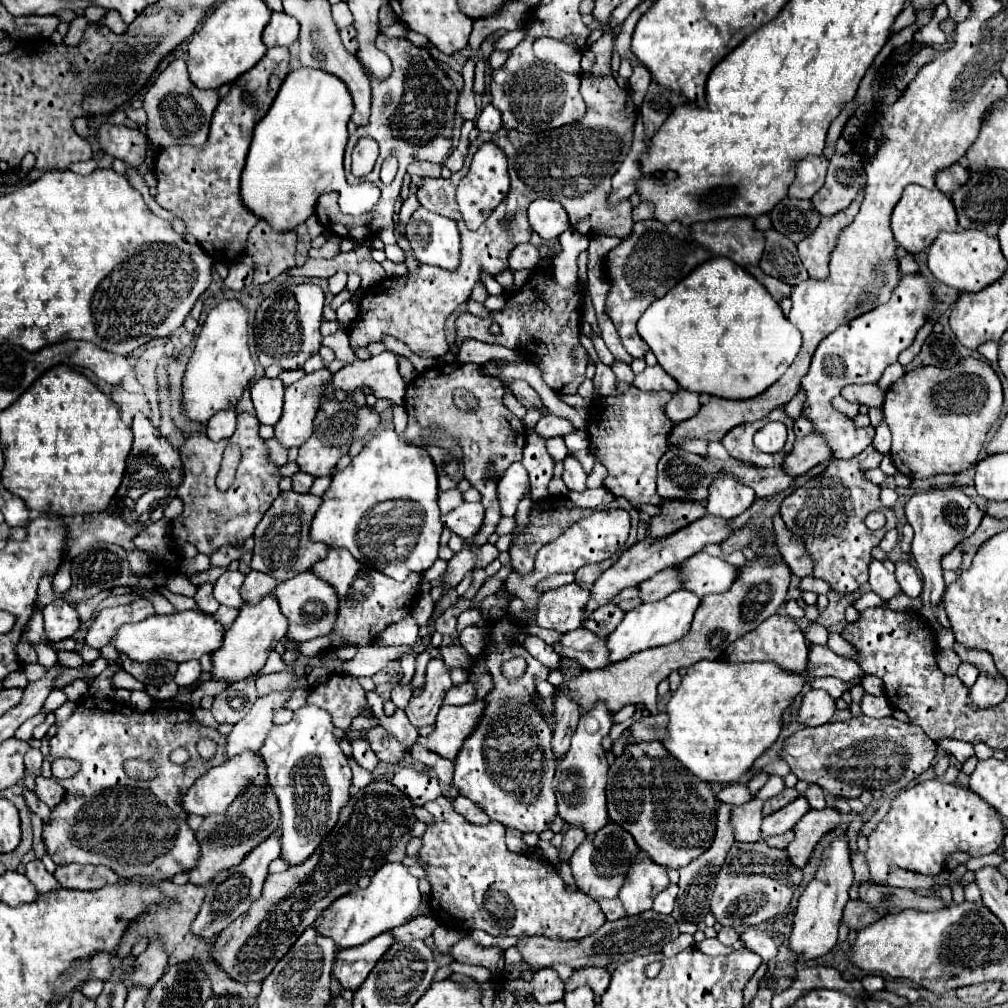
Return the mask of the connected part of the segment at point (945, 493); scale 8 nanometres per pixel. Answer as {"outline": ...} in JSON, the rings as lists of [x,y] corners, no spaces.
{"outline":[[[931,489],[925,493],[913,495],[905,505],[905,515],[907,515],[909,525],[915,531],[911,555],[917,561],[917,567],[923,575],[923,593],[921,593],[923,607],[919,609],[919,613],[929,621],[929,625],[935,629],[935,633],[939,633],[941,625],[935,619],[935,607],[945,593],[941,557],[945,553],[949,553],[957,543],[971,537],[975,533],[975,529],[979,527],[985,513],[975,505],[975,501],[971,497],[967,497],[959,489]]]}

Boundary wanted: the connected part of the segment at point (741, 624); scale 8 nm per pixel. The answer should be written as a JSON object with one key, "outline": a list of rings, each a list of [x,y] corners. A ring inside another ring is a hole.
{"outline":[[[773,531],[763,533],[761,545],[763,545],[763,555],[757,555],[753,561],[747,561],[745,565],[739,567],[739,573],[733,585],[727,589],[727,593],[707,595],[705,599],[701,599],[693,625],[685,637],[663,647],[641,651],[633,655],[629,661],[621,661],[621,663],[615,663],[597,671],[583,671],[581,675],[571,677],[565,685],[565,693],[569,693],[573,701],[577,701],[581,713],[591,711],[597,705],[597,701],[601,701],[605,703],[609,713],[617,713],[625,705],[643,703],[655,715],[657,713],[657,707],[655,707],[657,685],[663,679],[667,679],[671,671],[687,669],[701,659],[719,659],[735,639],[757,629],[767,617],[775,615],[777,609],[785,603],[791,573],[789,573],[787,563],[783,561],[783,555],[777,547]]]}

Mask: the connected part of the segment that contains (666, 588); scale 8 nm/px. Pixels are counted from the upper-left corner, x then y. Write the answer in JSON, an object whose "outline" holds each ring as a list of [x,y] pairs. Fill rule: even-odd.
{"outline":[[[671,567],[671,569],[665,569],[665,571],[653,575],[651,579],[643,581],[639,585],[639,599],[643,603],[653,603],[653,601],[665,599],[669,593],[673,593],[677,589],[681,589],[679,569]]]}

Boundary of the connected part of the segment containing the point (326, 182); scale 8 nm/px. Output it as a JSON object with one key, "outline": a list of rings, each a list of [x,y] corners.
{"outline":[[[307,67],[291,71],[269,113],[257,123],[241,175],[243,205],[267,221],[273,231],[285,233],[305,223],[315,213],[319,195],[339,191],[347,185],[343,151],[351,113],[353,99],[341,79]]]}

